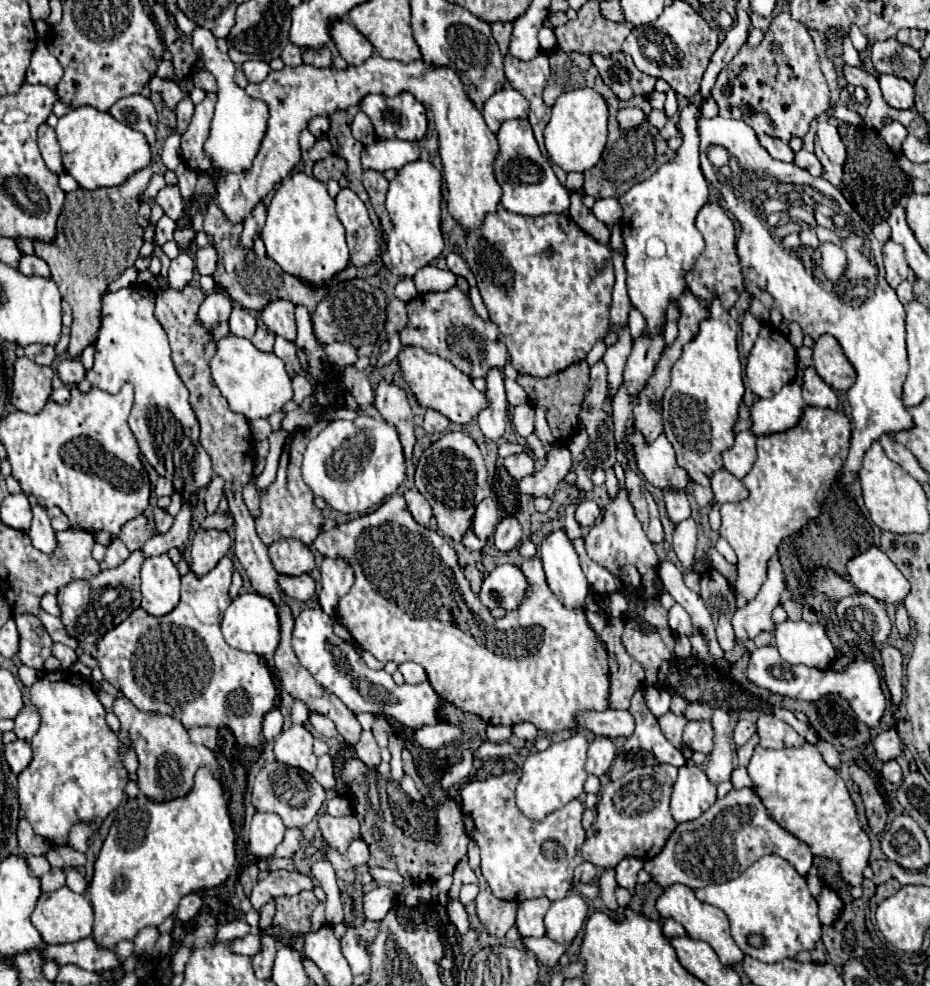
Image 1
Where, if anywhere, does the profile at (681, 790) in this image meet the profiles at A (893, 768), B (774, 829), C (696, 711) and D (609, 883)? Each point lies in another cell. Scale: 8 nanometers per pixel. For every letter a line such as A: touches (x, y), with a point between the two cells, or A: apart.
A: apart
B: touches (699, 815)
C: apart
D: apart

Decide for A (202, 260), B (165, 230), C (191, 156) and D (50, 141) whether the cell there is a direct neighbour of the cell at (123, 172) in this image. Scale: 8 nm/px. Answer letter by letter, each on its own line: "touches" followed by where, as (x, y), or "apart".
A: apart
B: apart
C: apart
D: touches (59, 150)

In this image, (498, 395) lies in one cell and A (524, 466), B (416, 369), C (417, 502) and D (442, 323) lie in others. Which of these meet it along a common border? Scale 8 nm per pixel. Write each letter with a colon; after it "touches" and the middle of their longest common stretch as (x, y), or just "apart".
A: apart
B: touches (484, 406)
C: apart
D: touches (492, 366)

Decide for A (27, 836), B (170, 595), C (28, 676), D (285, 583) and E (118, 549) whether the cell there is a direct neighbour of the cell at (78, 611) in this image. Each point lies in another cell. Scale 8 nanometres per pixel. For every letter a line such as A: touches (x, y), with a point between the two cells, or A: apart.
A: apart
B: touches (140, 582)
C: apart
D: apart
E: touches (121, 563)

